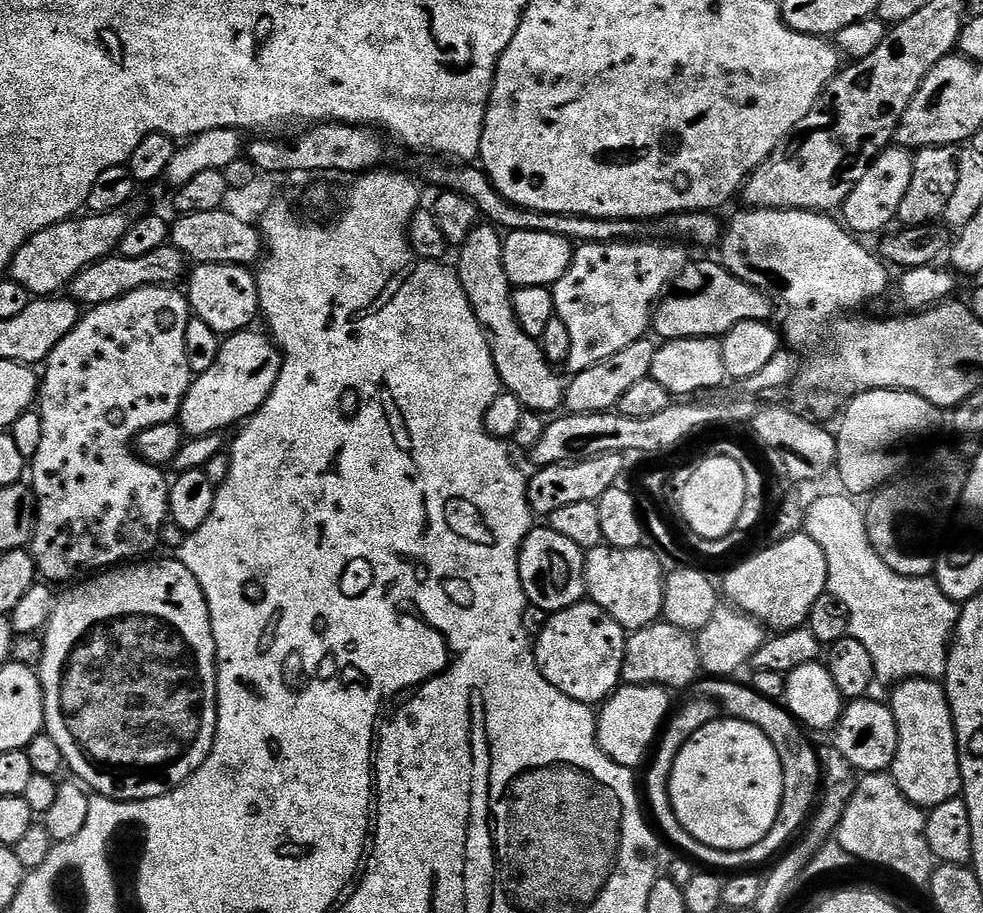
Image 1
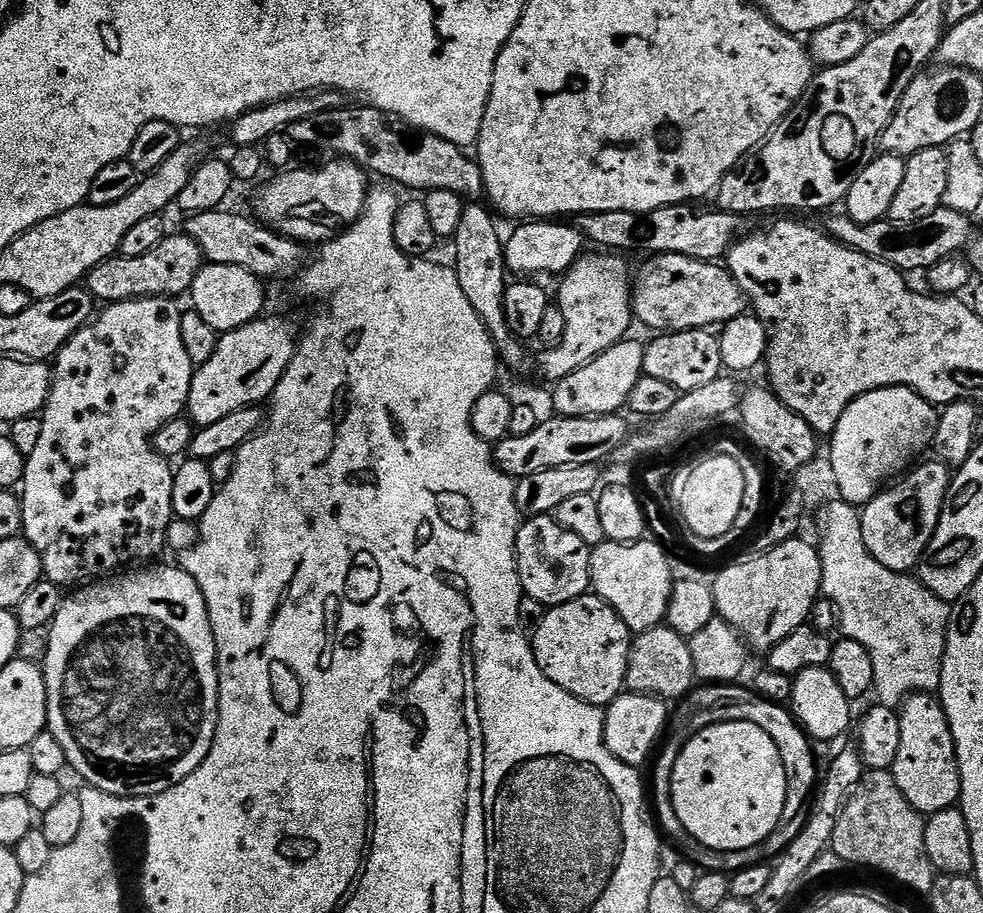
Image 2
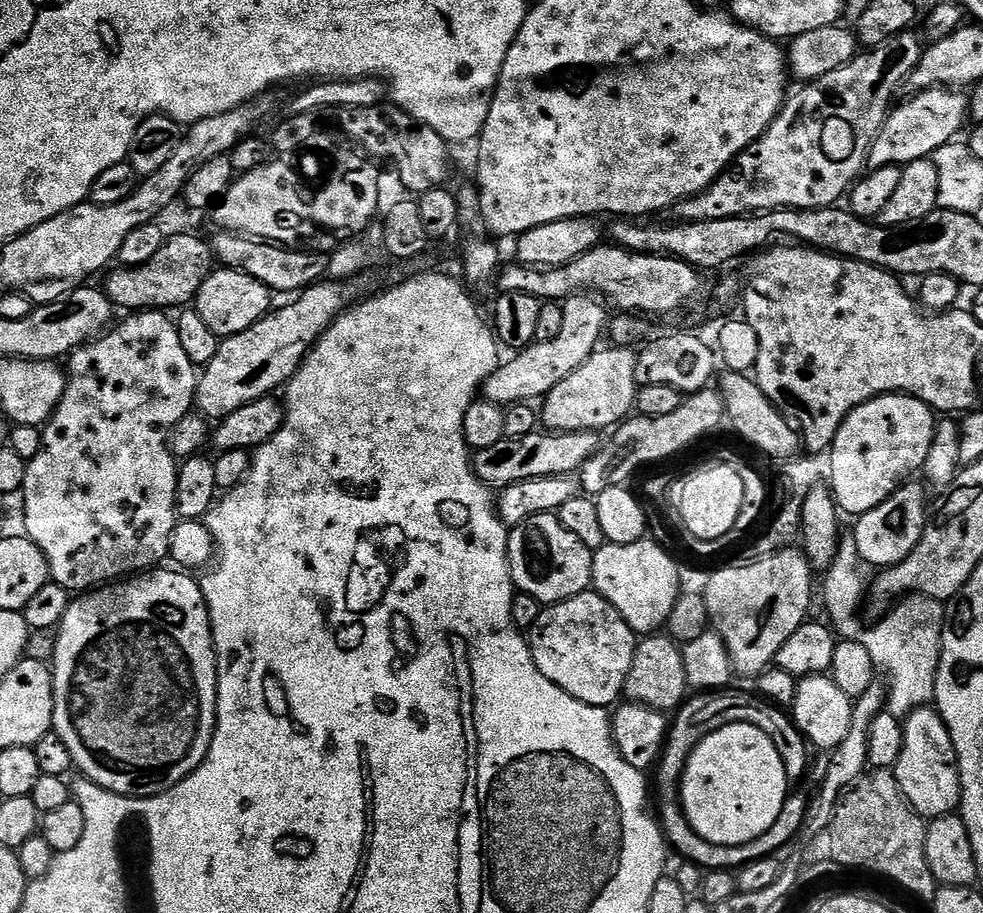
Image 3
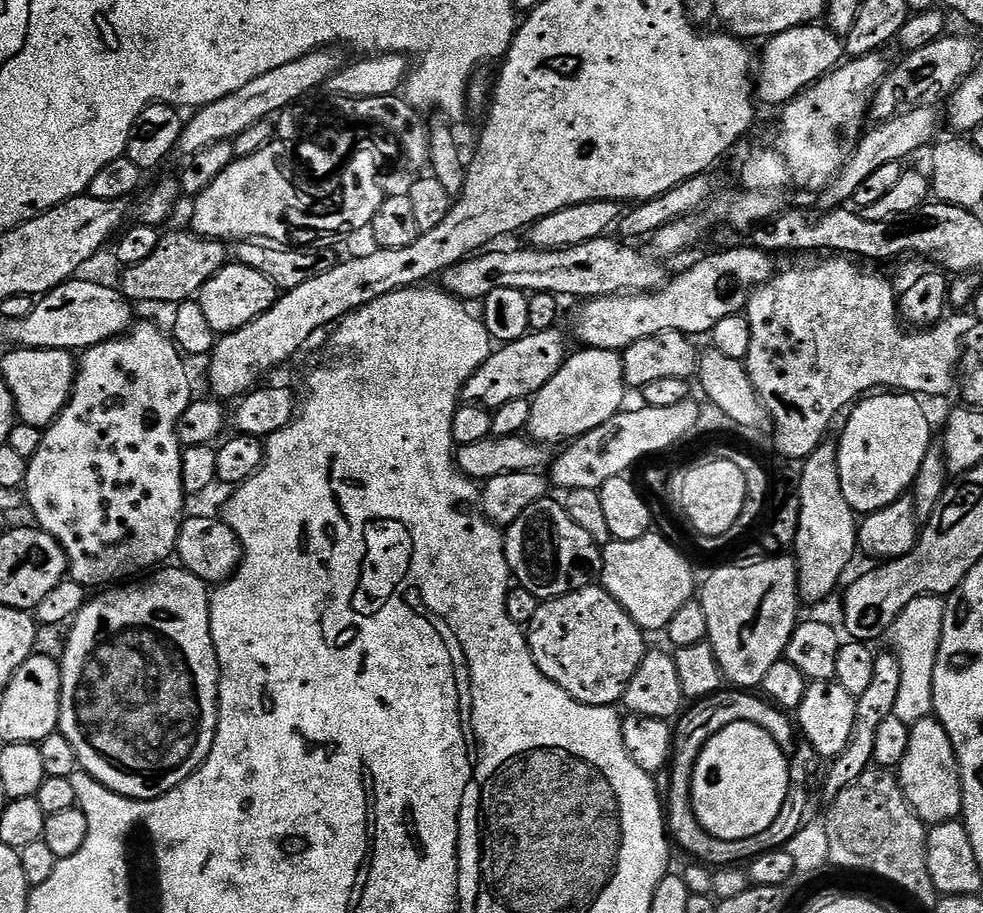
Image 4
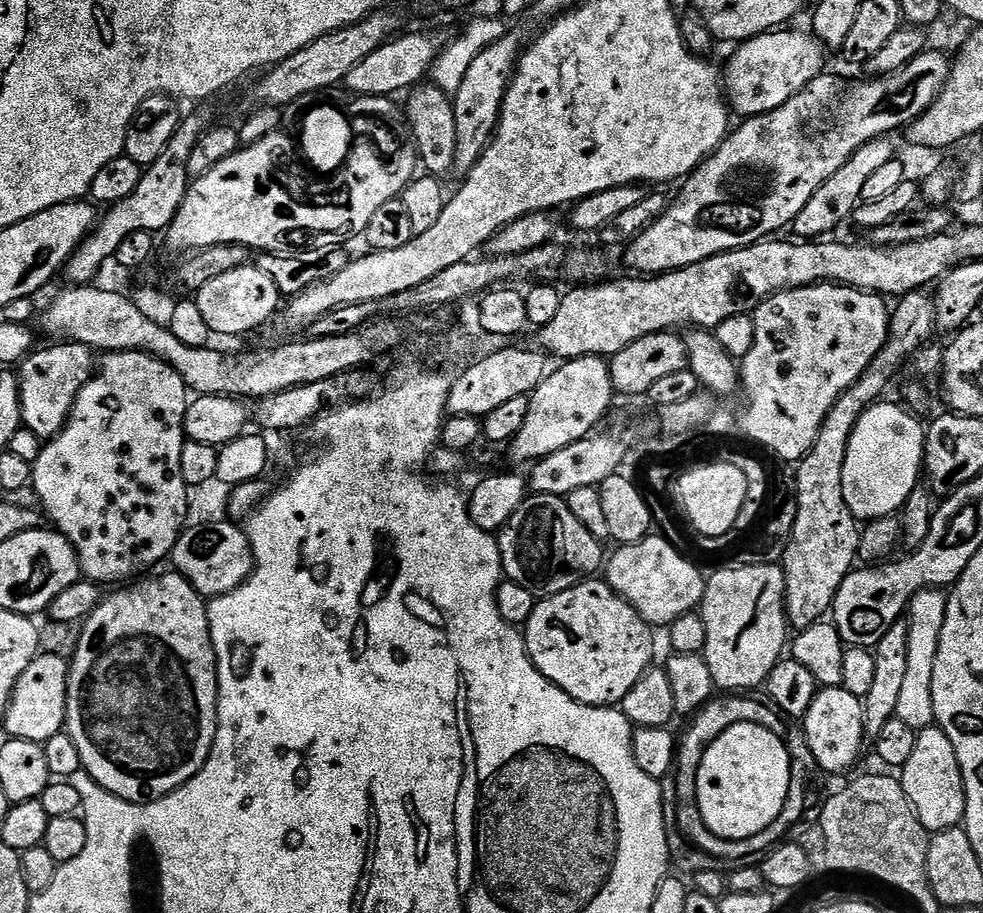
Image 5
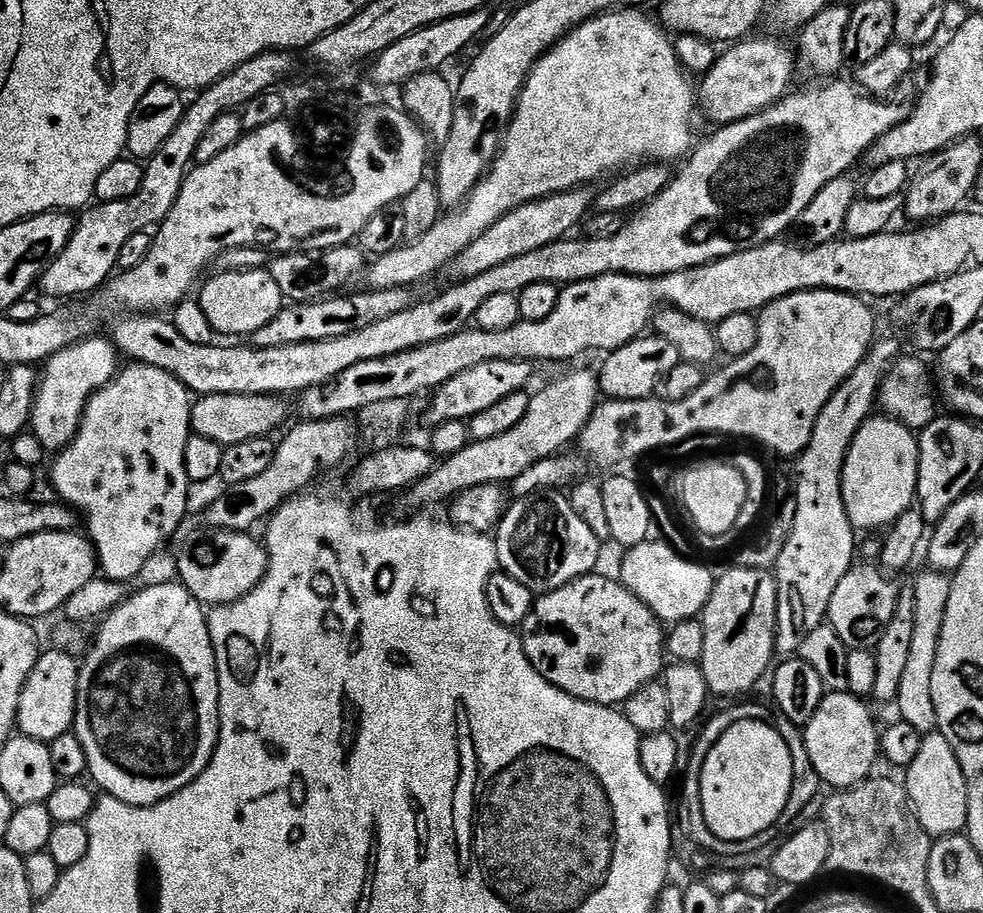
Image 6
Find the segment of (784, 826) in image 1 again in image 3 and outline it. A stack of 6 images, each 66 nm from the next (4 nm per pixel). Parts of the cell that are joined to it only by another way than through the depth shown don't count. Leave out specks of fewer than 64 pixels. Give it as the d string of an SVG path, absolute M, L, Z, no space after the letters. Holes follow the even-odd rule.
M717 690L696 694L685 699L671 721L664 747L658 757L658 764L668 764L668 756L672 756L672 752L676 752L676 756L687 758L700 745L702 738L706 738L722 726L749 724L758 726L758 730L762 730L762 734L766 734L766 738L770 738L770 742L774 742L774 746L778 750L778 758L782 758L782 766L786 766L789 781L796 782L796 780L802 779L804 771L808 768L810 748L806 743L806 738L796 727L793 717L787 711L781 710L775 704L769 704L767 700L751 691L749 691L750 693L732 691Z

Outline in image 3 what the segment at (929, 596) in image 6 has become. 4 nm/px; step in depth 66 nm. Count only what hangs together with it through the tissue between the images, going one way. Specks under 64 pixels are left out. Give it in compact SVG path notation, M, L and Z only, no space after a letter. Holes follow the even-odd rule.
M909 594L875 621L873 628L859 633L858 638L874 662L877 673L888 686L887 711L903 721L919 708L927 708L936 699L938 662L942 650L945 605L928 596Z

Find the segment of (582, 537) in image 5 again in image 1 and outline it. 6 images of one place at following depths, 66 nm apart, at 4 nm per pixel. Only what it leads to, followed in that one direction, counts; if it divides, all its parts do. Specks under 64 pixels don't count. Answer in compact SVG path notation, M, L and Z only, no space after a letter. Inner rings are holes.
M534 526L526 534L526 538L520 547L520 581L524 591L524 599L528 604L541 608L549 614L561 612L570 606L581 603L585 599L586 589L584 586L584 558L585 549L574 546L570 538L558 534L554 529L547 526Z

